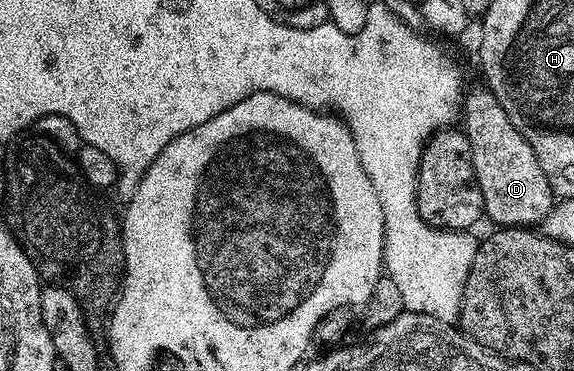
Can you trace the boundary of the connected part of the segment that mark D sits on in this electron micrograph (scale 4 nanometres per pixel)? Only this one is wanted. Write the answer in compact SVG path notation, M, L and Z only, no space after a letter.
M486 88L471 90L468 94L466 91L461 102L461 122L462 118L461 129L473 152L475 179L481 188L484 215L488 219L491 217L499 228L531 228L542 223L553 205L551 185L529 140L517 132L497 96Z

